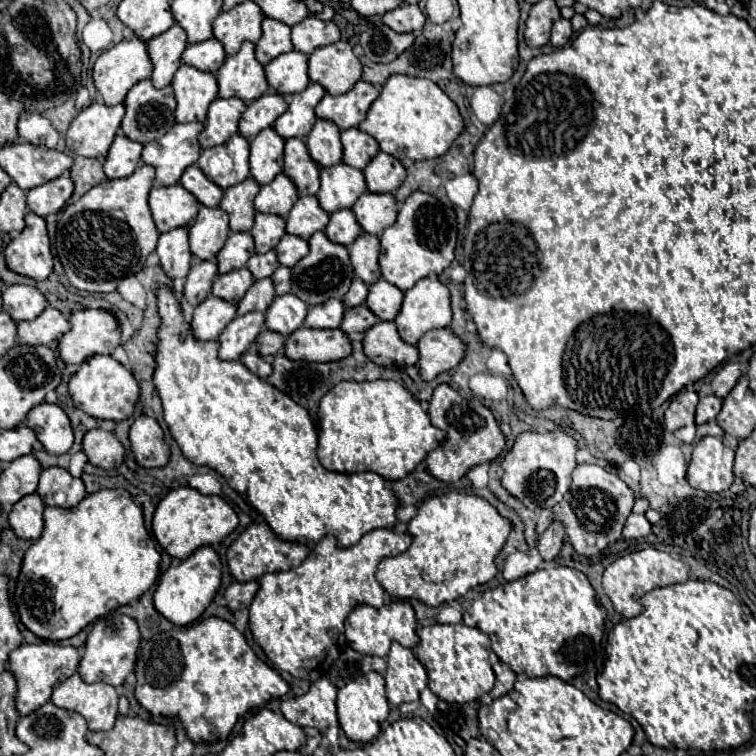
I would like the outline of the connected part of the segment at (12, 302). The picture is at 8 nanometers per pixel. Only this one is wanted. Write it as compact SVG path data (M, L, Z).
M7 286L3 290L3 310L13 316L13 320L33 320L47 308L47 298L35 286Z

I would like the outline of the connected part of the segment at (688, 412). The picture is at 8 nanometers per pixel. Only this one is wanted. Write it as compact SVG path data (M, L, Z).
M681 390L669 400L669 408L665 410L665 426L675 432L687 424L695 424L695 408L697 408L697 392Z

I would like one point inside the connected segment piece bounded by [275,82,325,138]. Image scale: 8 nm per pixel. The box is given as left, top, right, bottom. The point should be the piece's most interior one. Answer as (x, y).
(298, 120)

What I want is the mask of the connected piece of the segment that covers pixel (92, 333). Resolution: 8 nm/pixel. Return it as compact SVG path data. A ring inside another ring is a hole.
M107 310L73 312L71 330L59 340L59 356L67 364L83 364L95 354L113 354L121 344L121 330L115 316Z

